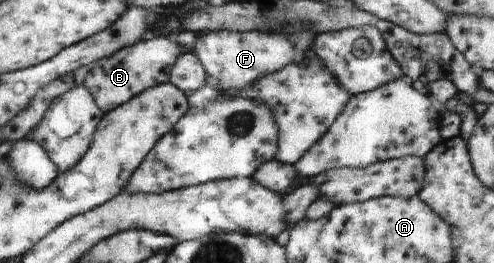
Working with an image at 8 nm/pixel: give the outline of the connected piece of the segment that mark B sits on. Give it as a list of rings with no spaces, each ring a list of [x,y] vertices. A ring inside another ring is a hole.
[[[165,32],[163,36],[147,36],[135,46],[124,48],[112,57],[99,60],[92,68],[83,84],[92,90],[100,107],[106,112],[113,112],[121,105],[132,101],[145,89],[169,83],[171,81],[172,66],[187,49],[175,42],[173,34]]]

